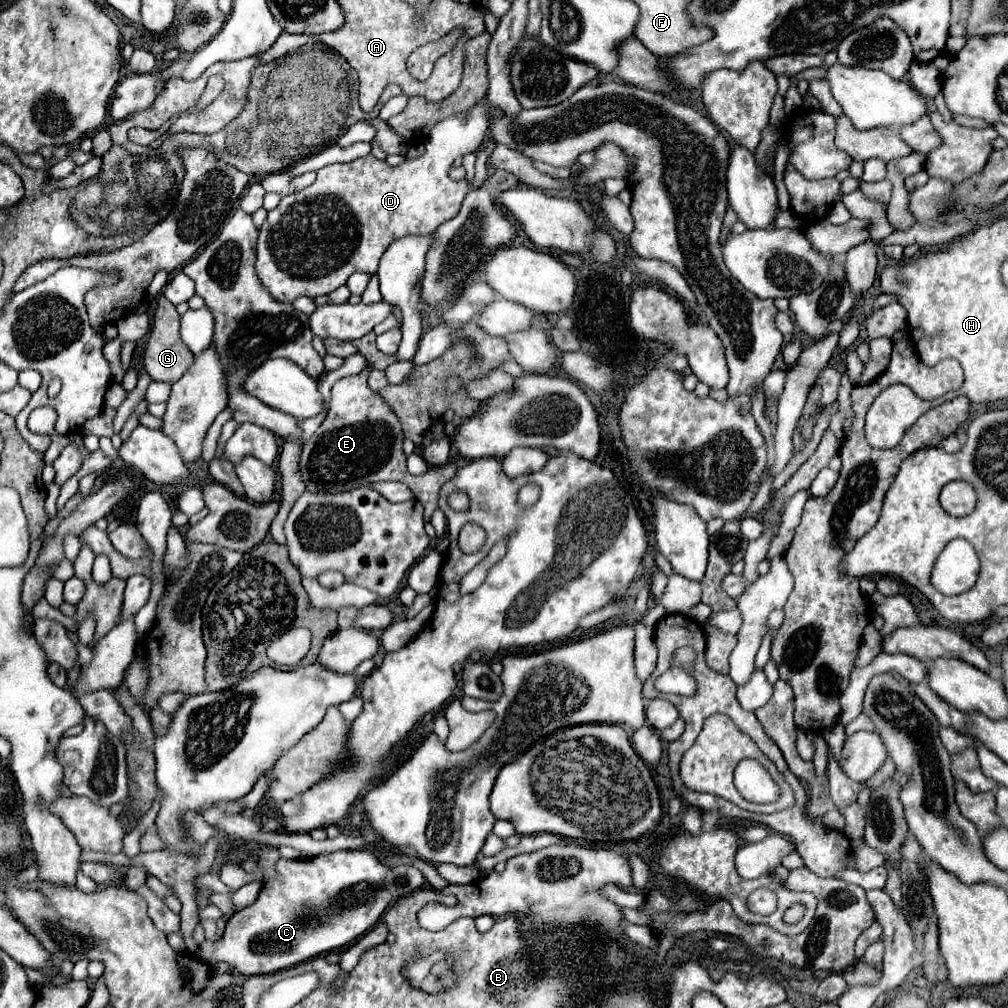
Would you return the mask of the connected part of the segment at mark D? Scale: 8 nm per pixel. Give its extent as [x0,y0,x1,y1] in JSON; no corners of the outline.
[255,98,493,302]

